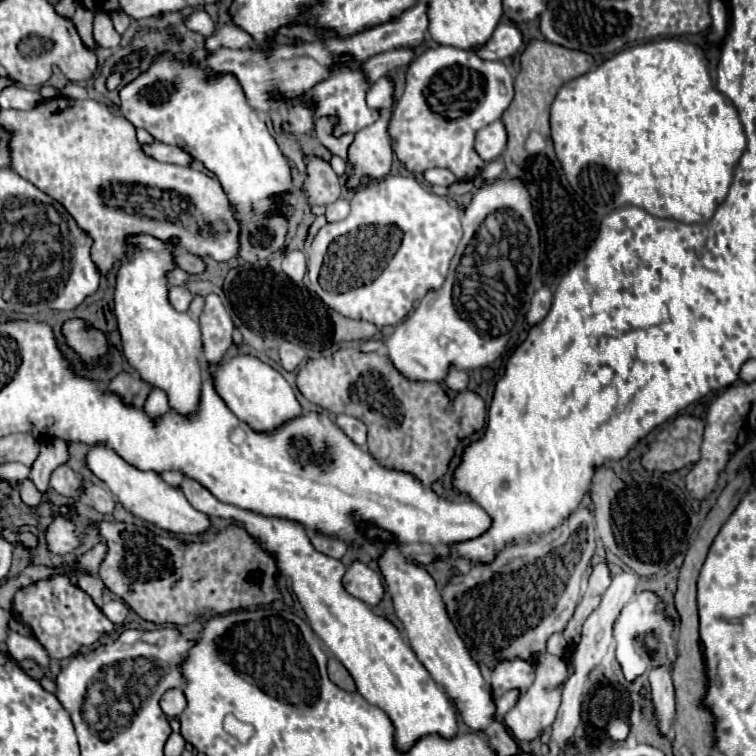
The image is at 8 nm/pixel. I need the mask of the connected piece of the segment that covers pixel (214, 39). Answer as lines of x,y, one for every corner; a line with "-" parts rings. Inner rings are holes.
230,22
218,26
218,30
206,38
208,52
214,52
218,48
246,48
246,46
250,46
250,36

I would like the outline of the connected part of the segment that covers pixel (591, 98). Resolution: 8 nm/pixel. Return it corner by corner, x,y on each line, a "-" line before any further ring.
676,37
658,38
654,42
640,44
640,46
634,46
630,50
618,52
614,58
606,60
596,70
566,82
560,88
560,92
556,94
556,100
552,104
550,126
552,126
554,150
556,150
556,156
558,156
562,168
566,172
566,178
570,180
570,186
590,206
590,210
594,210
600,218
606,216
608,212
620,208
620,206
632,204
632,206
644,208
646,212
650,212
652,216
658,216
658,218
672,218
672,220
686,222
686,224
708,222
714,216
716,208
724,202
728,188
732,184
732,176
734,176
732,172
734,172
740,156
746,150
746,136
742,130
740,116
738,116
736,108
726,100
726,96
722,92
718,92
716,86
712,84
712,78
710,78
708,68
706,68
706,56
704,56
702,48
694,46
693,43
681,41

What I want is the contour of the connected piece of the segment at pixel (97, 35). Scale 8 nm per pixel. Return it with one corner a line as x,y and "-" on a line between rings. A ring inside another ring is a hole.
106,14
94,18
94,42
96,48
112,48
120,44
120,34
114,30
114,24

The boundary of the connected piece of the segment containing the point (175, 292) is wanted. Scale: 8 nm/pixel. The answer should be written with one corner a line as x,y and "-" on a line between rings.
172,286
170,288
170,302
178,312
188,312
190,302
192,302
192,294
184,286

